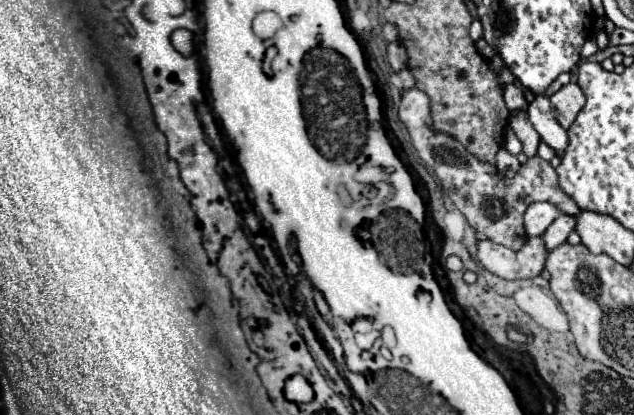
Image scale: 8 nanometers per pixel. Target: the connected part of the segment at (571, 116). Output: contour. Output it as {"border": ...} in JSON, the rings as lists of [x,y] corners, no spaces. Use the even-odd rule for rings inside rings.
{"border":[[[568,83],[564,85],[560,91],[556,91],[552,97],[552,109],[554,109],[554,117],[556,121],[568,129],[570,123],[576,119],[578,111],[584,107],[586,97],[582,93],[582,89],[576,83]]]}

